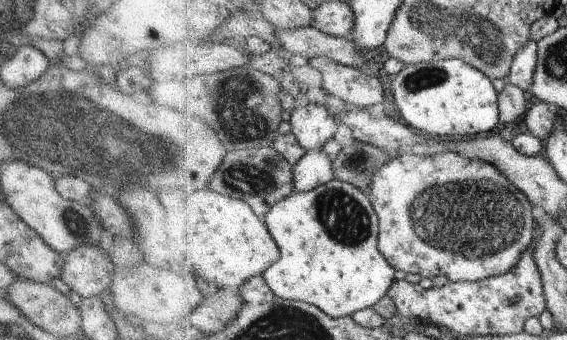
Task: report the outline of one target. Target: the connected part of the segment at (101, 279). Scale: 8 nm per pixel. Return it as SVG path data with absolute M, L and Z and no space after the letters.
M80 245L65 255L61 274L70 291L84 298L100 296L112 283L114 263L103 249L96 245Z

